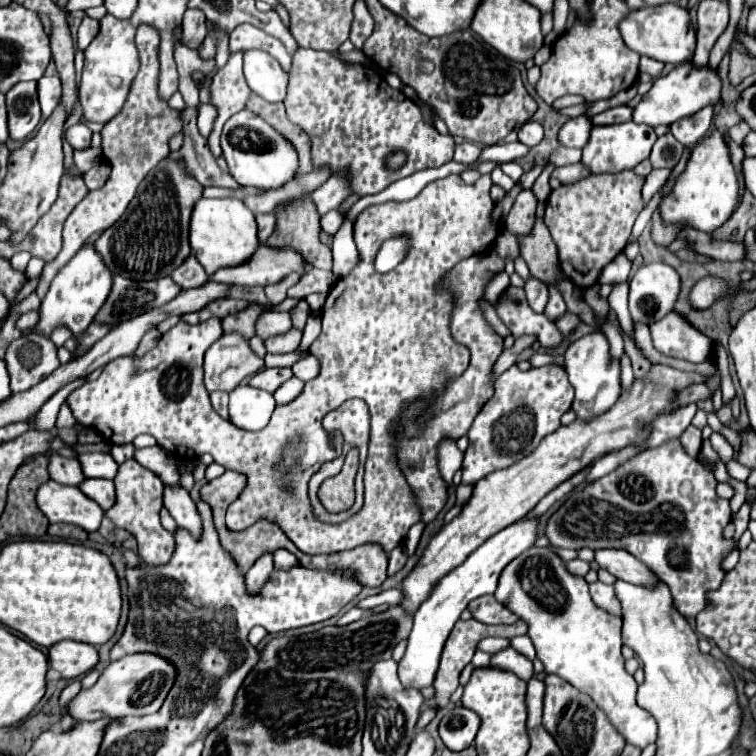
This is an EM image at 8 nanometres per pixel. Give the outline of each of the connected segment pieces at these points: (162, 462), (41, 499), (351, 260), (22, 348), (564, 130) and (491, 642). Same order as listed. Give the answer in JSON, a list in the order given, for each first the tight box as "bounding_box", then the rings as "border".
[{"bounding_box":[135,447,181,487],"border":[[[149,447],[149,449],[139,449],[135,459],[139,459],[139,463],[147,469],[151,469],[155,475],[161,477],[161,481],[167,487],[175,487],[181,485],[181,473],[175,467],[175,459],[169,457],[169,453],[165,453],[161,447]]]},{"bounding_box":[37,481,103,533],"border":[[[55,481],[41,485],[37,493],[37,505],[51,523],[71,523],[83,527],[87,533],[99,529],[103,509],[81,493],[79,487],[67,487]]]},{"bounding_box":[333,217,359,277],"border":[[[345,217],[341,229],[333,237],[333,273],[335,277],[343,277],[345,273],[353,271],[359,263],[357,247],[353,241],[353,223]]]},{"bounding_box":[5,335,61,393],"border":[[[21,335],[11,341],[5,353],[5,363],[11,375],[13,393],[37,385],[37,381],[45,379],[61,365],[55,343],[43,335]]]},{"bounding_box":[559,115,593,149],"border":[[[585,115],[575,117],[575,119],[569,119],[569,121],[561,127],[561,131],[559,131],[559,143],[565,145],[565,147],[583,149],[583,147],[589,143],[591,129],[593,129],[593,123],[591,123],[591,119],[585,117]]]},{"bounding_box":[477,637,509,653],"border":[[[489,637],[489,639],[483,639],[477,647],[481,651],[485,651],[485,653],[497,653],[497,651],[509,647],[509,641],[507,639],[499,639],[499,637]]]}]

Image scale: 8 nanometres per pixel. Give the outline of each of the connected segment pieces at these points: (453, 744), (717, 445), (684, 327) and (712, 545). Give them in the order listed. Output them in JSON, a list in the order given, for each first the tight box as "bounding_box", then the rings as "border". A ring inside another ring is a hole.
[{"bounding_box":[439,705,481,751],"border":[[[455,705],[441,719],[439,737],[451,751],[463,751],[473,743],[479,725],[481,725],[481,719],[473,711],[461,705]]]},{"bounding_box":[709,432,733,464],"border":[[[713,432],[709,437],[709,441],[723,463],[726,464],[729,460],[733,459],[733,448],[721,434]]]},{"bounding_box":[651,311,711,363],"border":[[[677,311],[653,323],[651,339],[653,339],[653,347],[669,357],[685,359],[691,363],[703,363],[711,357],[711,339],[699,333]]]},{"bounding_box":[547,439,737,617],"border":[[[675,439],[661,447],[639,453],[613,473],[597,479],[595,483],[589,483],[583,491],[569,495],[569,499],[547,521],[547,537],[551,547],[615,547],[629,551],[669,585],[677,611],[685,617],[695,617],[709,607],[707,593],[719,589],[721,579],[725,577],[721,565],[725,557],[737,549],[735,539],[723,537],[723,529],[731,521],[731,507],[727,499],[721,499],[715,493],[715,485],[717,479],[705,471],[697,459],[689,457],[679,439]]]}]

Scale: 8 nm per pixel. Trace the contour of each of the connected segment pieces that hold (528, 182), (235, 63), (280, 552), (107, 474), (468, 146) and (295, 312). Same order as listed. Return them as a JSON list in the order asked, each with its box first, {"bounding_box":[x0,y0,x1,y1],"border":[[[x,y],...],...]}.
[{"bounding_box":[519,167,543,189],"border":[[[533,167],[531,171],[523,173],[523,177],[519,179],[519,185],[521,185],[523,189],[531,189],[533,183],[535,183],[535,179],[541,175],[541,171],[543,171],[543,167]]]},{"bounding_box":[209,51,251,159],"border":[[[235,51],[227,65],[223,69],[217,71],[217,75],[211,81],[211,103],[217,105],[219,115],[213,127],[213,133],[209,135],[209,147],[215,159],[219,159],[221,147],[219,147],[219,137],[221,137],[221,129],[225,125],[225,121],[239,113],[241,109],[245,109],[247,99],[251,95],[251,89],[245,83],[243,77],[243,55],[245,51]]]},{"bounding_box":[273,549,297,569],"border":[[[277,549],[277,553],[273,553],[273,560],[274,567],[277,569],[289,569],[289,565],[297,563],[297,557],[287,549]]]},{"bounding_box":[79,453,119,479],"border":[[[83,453],[83,455],[79,455],[79,461],[81,461],[85,477],[113,479],[119,469],[115,459],[107,453]]]},{"bounding_box":[453,141,481,165],"border":[[[465,141],[465,143],[455,145],[455,155],[453,155],[453,161],[467,165],[467,163],[477,161],[477,157],[479,157],[479,155],[481,155],[481,149],[479,149],[477,145],[473,145],[473,143]]]},{"bounding_box":[289,299,311,329],"border":[[[303,299],[303,301],[299,301],[289,313],[291,313],[291,319],[293,319],[293,327],[295,327],[295,329],[303,329],[305,323],[307,323],[307,317],[309,317],[309,313],[311,313],[311,309],[309,309],[309,305],[307,305],[305,299]]]}]

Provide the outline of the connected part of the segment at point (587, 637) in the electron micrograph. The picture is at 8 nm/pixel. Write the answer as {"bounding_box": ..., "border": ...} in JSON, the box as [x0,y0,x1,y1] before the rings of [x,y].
{"bounding_box":[495,547,657,749],"border":[[[533,547],[521,553],[521,557],[515,557],[501,573],[495,599],[503,603],[511,613],[515,613],[521,621],[527,623],[527,635],[531,637],[537,659],[545,665],[545,673],[555,673],[561,679],[569,681],[577,691],[587,693],[593,703],[607,715],[611,725],[623,735],[623,739],[639,749],[647,747],[649,743],[655,743],[657,739],[657,723],[649,711],[641,709],[635,703],[637,683],[635,679],[625,671],[623,667],[623,655],[621,655],[621,617],[607,613],[605,609],[597,607],[589,595],[587,581],[583,577],[575,577],[567,573],[563,561],[555,555],[553,549],[545,547]]]}

